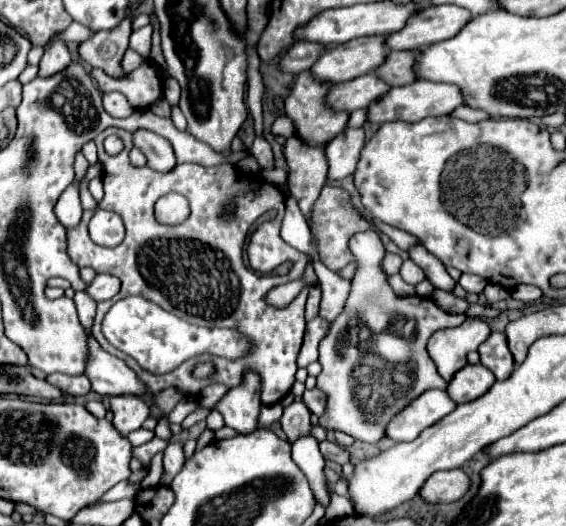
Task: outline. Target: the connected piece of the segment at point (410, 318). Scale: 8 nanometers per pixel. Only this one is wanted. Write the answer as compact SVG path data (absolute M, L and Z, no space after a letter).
M377 232L355 234L349 248L359 270L351 282L345 310L331 322L331 330L319 346L323 370L317 376L317 388L327 396L325 414L319 416L319 424L375 444L385 436L391 418L411 404L415 396L431 388L447 388L447 382L439 376L435 362L427 354L427 340L441 328L463 324L467 316L449 314L431 298L395 296L379 268L385 248Z

